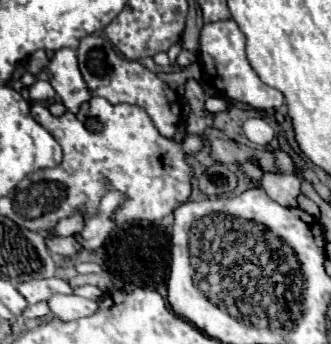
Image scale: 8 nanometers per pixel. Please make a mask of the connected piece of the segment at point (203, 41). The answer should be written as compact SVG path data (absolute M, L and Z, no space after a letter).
M220 20L220 22L204 24L204 28L200 32L200 56L204 60L206 74L210 76L214 86L220 92L224 92L224 96L228 100L244 102L244 104L258 108L258 110L276 110L284 104L284 96L278 90L266 86L256 76L254 68L248 64L246 38L244 38L244 34L240 32L240 28L236 26L234 20Z

